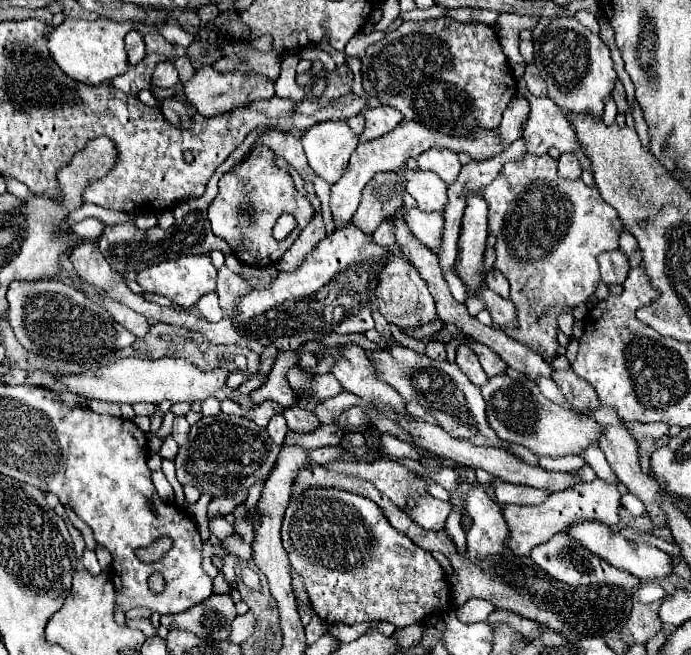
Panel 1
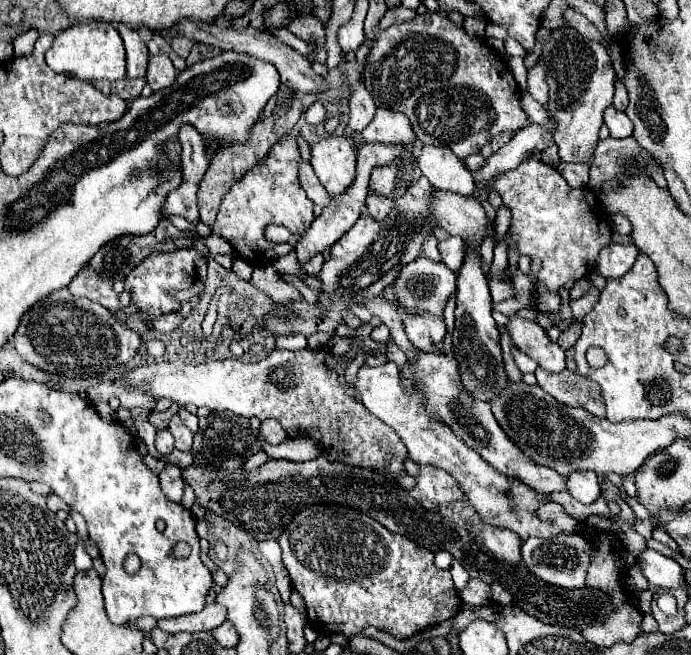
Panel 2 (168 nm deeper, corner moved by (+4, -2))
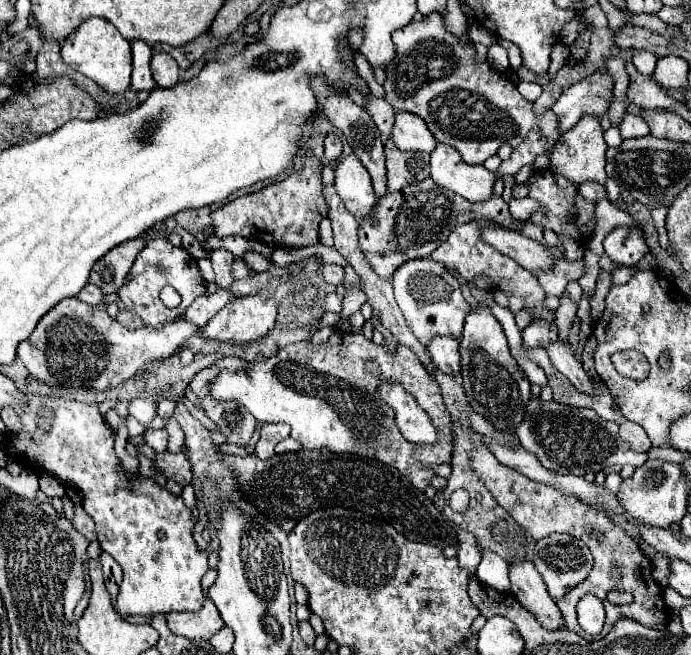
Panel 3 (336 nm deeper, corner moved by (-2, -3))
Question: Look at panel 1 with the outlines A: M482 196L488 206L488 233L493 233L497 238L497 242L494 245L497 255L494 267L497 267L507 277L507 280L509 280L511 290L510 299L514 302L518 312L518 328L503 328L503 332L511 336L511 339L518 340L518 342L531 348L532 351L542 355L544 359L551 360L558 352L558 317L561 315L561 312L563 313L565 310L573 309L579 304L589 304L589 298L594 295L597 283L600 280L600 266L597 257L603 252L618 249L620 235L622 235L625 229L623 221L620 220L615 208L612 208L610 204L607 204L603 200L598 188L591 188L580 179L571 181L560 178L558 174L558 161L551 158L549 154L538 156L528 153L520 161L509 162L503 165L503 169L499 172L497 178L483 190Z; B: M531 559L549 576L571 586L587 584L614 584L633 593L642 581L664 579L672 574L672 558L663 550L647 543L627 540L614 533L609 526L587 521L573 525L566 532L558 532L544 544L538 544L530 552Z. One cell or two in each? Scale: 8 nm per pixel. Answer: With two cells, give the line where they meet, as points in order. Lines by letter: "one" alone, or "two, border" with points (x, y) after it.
A: one
B: two, border (567, 533), (608, 563), (620, 567), (642, 580)

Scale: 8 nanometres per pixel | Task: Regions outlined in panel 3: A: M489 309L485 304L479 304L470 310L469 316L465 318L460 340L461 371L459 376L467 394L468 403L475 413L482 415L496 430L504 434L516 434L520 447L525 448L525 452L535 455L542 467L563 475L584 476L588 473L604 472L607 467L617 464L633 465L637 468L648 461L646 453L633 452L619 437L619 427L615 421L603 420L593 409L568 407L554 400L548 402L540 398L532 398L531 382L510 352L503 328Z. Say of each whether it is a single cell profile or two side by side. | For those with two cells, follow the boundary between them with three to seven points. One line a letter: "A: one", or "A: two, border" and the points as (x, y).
A: two, border (532, 398), (525, 407), (525, 414), (515, 429), (516, 433)

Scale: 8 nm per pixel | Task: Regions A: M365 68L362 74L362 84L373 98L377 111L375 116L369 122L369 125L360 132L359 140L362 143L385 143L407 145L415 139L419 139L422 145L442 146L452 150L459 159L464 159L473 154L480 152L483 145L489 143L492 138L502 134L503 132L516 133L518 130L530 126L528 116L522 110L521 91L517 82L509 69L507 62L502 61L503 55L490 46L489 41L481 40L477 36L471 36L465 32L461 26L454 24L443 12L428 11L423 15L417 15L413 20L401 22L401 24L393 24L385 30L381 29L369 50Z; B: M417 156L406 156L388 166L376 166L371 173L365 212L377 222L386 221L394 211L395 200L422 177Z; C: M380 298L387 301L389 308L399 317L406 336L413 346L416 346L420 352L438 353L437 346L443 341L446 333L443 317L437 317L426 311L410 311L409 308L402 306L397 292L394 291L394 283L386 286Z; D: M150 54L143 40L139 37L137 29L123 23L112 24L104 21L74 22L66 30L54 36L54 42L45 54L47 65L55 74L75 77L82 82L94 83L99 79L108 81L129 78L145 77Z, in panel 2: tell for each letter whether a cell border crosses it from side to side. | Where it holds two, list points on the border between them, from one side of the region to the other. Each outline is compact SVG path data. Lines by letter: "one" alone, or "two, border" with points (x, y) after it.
A: two, border (377, 107), (387, 107), (400, 111), (408, 120), (416, 138)
B: two, border (368, 193), (383, 194), (394, 201)
C: one
D: two, border (115, 24), (115, 29), (119, 34), (125, 51), (126, 74)

